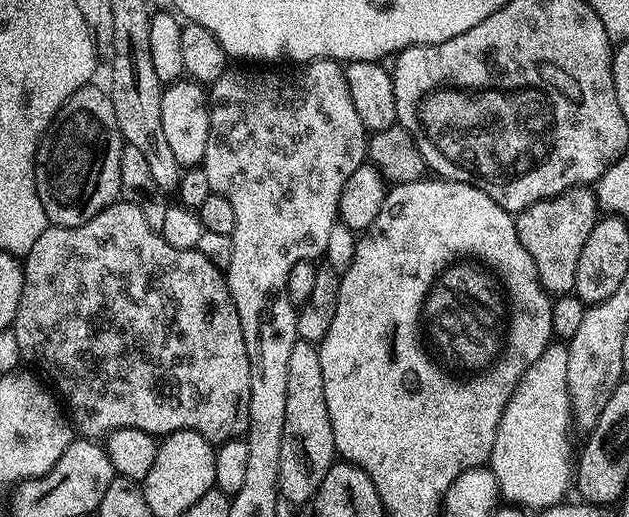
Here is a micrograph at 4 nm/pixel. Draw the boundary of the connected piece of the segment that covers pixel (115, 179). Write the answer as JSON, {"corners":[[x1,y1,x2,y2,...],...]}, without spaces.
{"corners":[[87,84,81,86,73,96,71,96,64,105,58,109,54,116,54,122,50,129,42,135,42,142,38,145,38,150,34,154,34,179,36,180,36,192,40,196,40,204,44,204,44,212,46,213,46,221,51,226,83,226,88,220,95,218,99,212,106,206,112,205,119,197,122,185,120,184,120,152,124,145,124,139,120,128,116,124,116,108,112,108,112,100,109,93,105,89,94,86,95,84]]}

